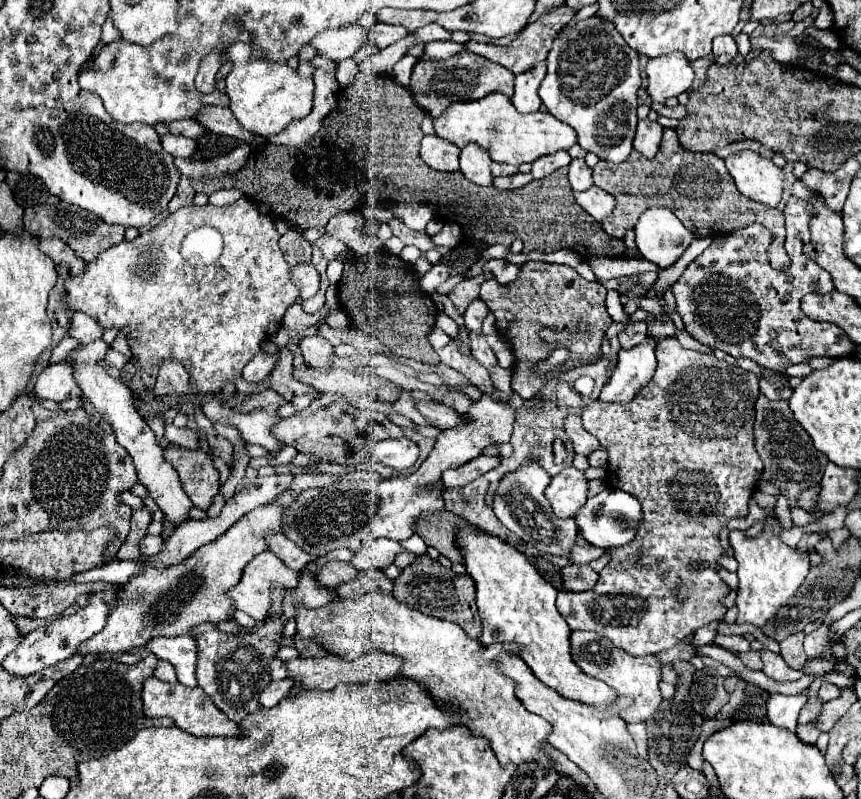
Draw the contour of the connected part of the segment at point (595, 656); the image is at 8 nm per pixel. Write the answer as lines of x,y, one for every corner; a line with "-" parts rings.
573,630
571,632
571,656
573,662
589,676
603,680
607,686
611,686
617,694
625,694
633,698
633,704
625,710
621,710
621,718
625,722
645,722
651,718
661,704
661,692
659,692
659,680
661,680
661,670
655,660
655,656
631,656
625,650
615,648
607,638
595,634
595,632
583,632
583,630

